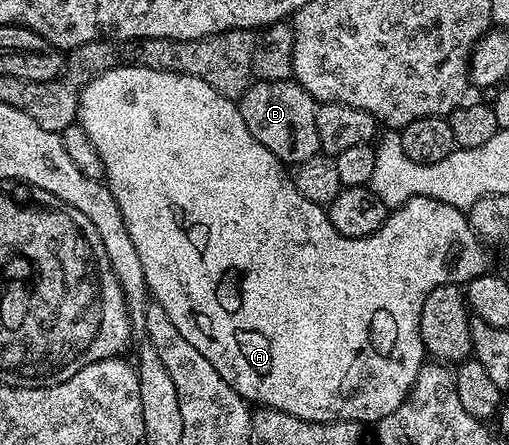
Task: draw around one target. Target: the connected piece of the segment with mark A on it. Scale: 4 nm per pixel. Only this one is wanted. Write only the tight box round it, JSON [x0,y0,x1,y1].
[78,64,489,422]

